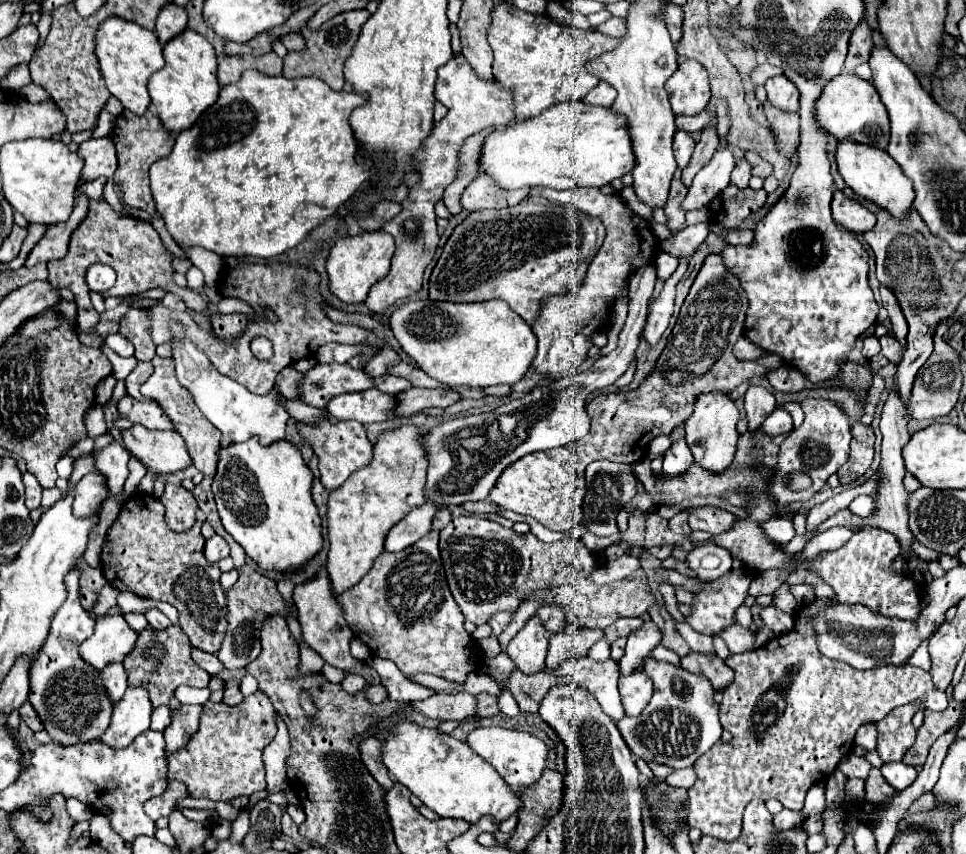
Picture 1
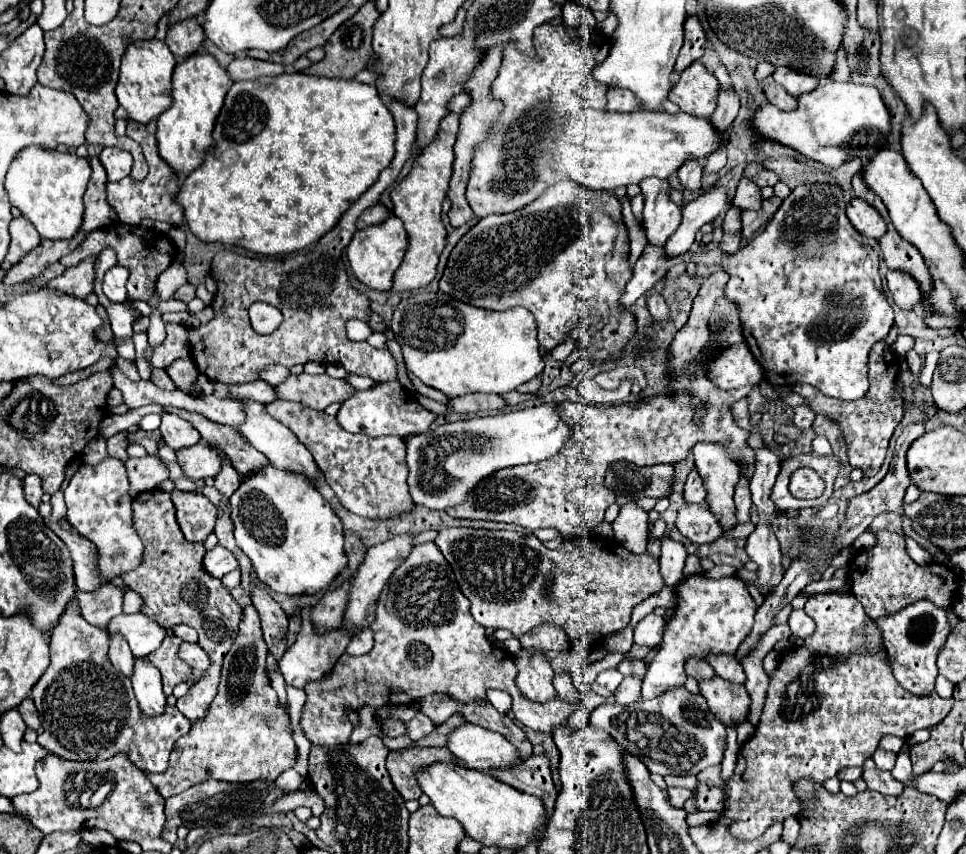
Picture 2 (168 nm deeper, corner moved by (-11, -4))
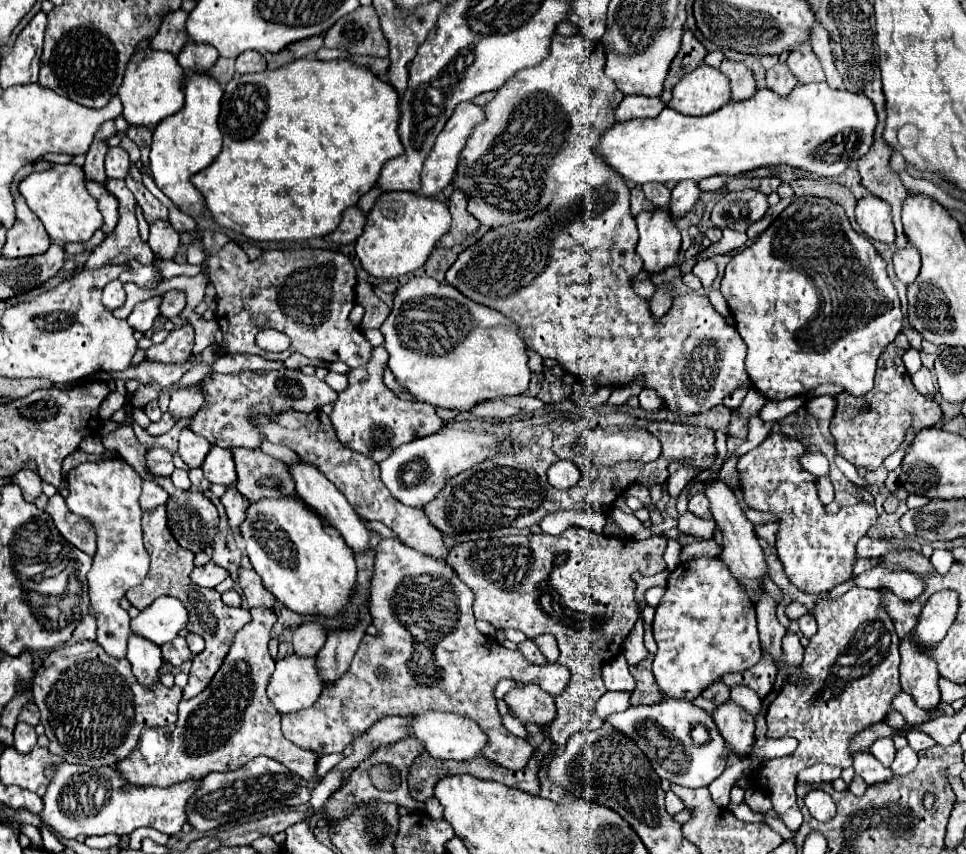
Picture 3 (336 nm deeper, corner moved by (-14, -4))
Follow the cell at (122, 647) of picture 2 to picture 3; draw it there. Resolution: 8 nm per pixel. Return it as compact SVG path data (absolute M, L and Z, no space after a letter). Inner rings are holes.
M123 458L85 462L69 472L67 506L71 512L93 524L97 534L97 554L93 556L93 566L87 576L89 598L99 624L97 642L111 658L127 656L127 636L131 634L129 614L119 606L119 600L147 576L151 562L143 546L143 510L139 506L141 486L143 480Z

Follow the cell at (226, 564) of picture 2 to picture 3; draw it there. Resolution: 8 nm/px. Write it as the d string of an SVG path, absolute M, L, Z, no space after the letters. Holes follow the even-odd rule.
M207 562L205 566L195 566L191 572L191 580L199 586L207 586L207 588L215 588L217 584L221 584L225 578L229 576L229 572L225 568L219 568L215 562Z

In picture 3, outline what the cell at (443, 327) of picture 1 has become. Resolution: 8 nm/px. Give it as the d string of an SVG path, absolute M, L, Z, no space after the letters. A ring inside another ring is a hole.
M411 278L395 294L395 304L389 318L381 326L385 336L385 350L389 352L387 366L397 376L397 382L405 386L419 402L427 402L441 408L469 410L473 404L493 400L501 396L523 394L531 380L529 356L519 328L513 320L507 320L497 310L477 304L457 292L449 284L439 284L433 278Z

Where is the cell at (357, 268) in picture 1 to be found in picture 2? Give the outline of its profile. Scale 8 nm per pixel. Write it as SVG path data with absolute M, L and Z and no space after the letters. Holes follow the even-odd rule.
M390 214L382 224L374 224L372 228L368 226L364 230L358 230L354 234L352 242L348 244L346 252L348 252L352 272L356 274L356 278L360 282L364 282L368 288L374 288L374 290L390 290L394 272L400 268L408 246L410 246L408 234L406 234L402 220L394 214Z

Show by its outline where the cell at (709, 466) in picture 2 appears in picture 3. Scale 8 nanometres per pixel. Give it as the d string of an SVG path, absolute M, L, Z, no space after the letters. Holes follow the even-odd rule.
M715 478L715 480L707 482L705 484L705 496L711 504L711 516L717 524L717 530L721 530L721 534L723 534L723 550L721 550L719 558L727 564L731 574L743 584L743 588L749 592L751 600L757 602L759 596L761 596L761 590L763 590L761 584L759 584L759 578L763 574L767 574L767 566L765 566L765 560L763 560L763 550L761 550L761 546L757 542L757 536L753 532L753 524L745 518L733 488L727 486L723 480Z

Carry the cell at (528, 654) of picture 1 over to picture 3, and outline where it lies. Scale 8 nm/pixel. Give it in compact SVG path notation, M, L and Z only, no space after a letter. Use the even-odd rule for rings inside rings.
M523 682L507 692L505 704L521 722L535 722L541 728L555 718L555 698L531 682Z

